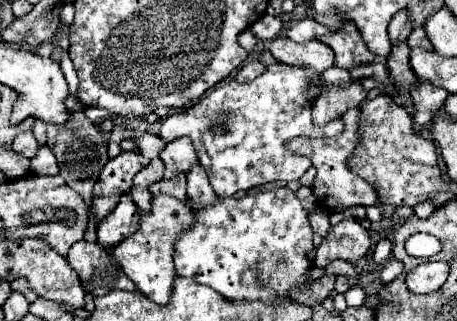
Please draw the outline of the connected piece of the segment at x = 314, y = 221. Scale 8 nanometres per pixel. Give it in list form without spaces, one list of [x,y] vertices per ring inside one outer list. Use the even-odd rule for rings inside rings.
[[[312,212],[310,214],[310,226],[316,234],[320,234],[322,238],[326,236],[326,232],[330,230],[330,220],[328,220],[328,214],[324,212]]]

